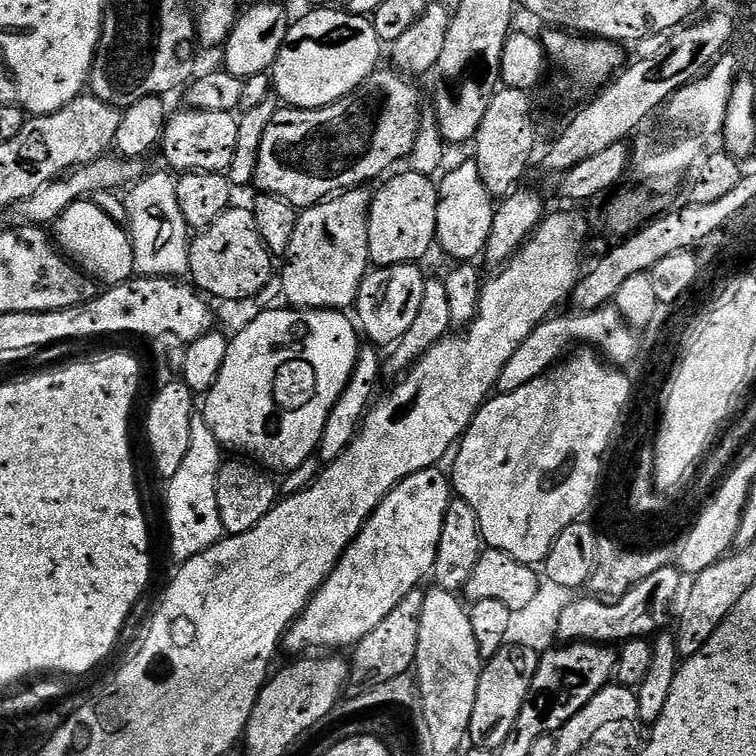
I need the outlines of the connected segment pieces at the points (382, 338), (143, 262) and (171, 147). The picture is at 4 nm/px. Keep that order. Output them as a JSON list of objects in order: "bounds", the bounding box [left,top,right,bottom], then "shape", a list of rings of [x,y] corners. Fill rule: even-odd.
[{"bounds":[354,262,426,346],"shape":[[[416,262],[391,264],[385,268],[377,267],[364,277],[357,292],[354,313],[356,312],[359,331],[365,337],[368,335],[373,340],[369,340],[373,345],[395,346],[399,344],[402,334],[410,330],[422,303],[422,290],[426,279],[426,273],[420,267]]]},{"bounds":[123,171,190,278],"shape":[[[171,171],[152,172],[135,181],[123,197],[129,222],[126,231],[132,238],[134,254],[133,273],[137,277],[162,276],[184,278],[188,276],[188,246],[190,229],[182,218],[182,206],[178,206],[177,177]]]},{"bounds":[159,107,239,173],"shape":[[[185,107],[184,112],[176,112],[167,117],[164,135],[160,137],[159,151],[164,151],[164,160],[173,173],[185,172],[219,172],[227,173],[230,161],[234,158],[234,150],[238,146],[239,119],[231,112],[200,112],[196,108]]]}]

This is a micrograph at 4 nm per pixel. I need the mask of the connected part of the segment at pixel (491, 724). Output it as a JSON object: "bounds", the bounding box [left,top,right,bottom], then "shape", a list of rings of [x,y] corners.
{"bounds":[468,644,541,754],"shape":[[[504,644],[494,658],[490,658],[480,669],[478,694],[474,698],[474,714],[470,714],[468,740],[476,748],[485,748],[488,754],[506,742],[510,730],[514,730],[514,722],[518,722],[518,714],[528,697],[530,682],[534,682],[534,674],[540,665],[541,653],[522,645]]]}

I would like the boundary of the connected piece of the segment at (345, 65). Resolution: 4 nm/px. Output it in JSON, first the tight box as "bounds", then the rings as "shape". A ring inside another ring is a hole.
{"bounds":[270,8,382,108],"shape":[[[312,8],[297,24],[295,21],[289,27],[282,42],[282,50],[278,50],[278,58],[270,69],[275,95],[285,105],[293,108],[325,108],[327,104],[333,104],[344,96],[349,96],[352,91],[362,86],[362,82],[366,82],[366,78],[370,78],[372,72],[377,71],[381,63],[379,60],[382,41],[378,38],[371,19],[366,16],[355,16],[347,10],[339,12],[338,8]]]}

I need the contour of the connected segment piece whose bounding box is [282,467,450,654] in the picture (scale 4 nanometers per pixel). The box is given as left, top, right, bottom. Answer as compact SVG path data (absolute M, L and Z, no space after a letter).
M439 467L427 468L418 474L410 474L407 478L400 481L399 484L392 487L390 494L386 494L384 501L372 511L371 518L362 526L360 533L348 543L347 550L340 555L340 560L334 566L334 570L325 578L319 590L309 600L308 605L301 610L300 615L296 617L296 621L284 633L282 644L285 649L288 647L290 651L296 652L292 654L304 654L309 650L351 649L362 638L366 638L366 634L370 634L370 630L374 630L374 626L378 626L378 622L382 622L382 618L386 618L386 614L390 614L390 610L394 610L394 606L398 606L398 602L402 602L402 598L406 598L406 594L410 594L415 588L421 587L425 583L424 579L429 579L432 567L436 561L436 555L438 554L438 542L442 538L442 522L446 518L446 510L450 503L450 480L445 473L443 476L440 471Z

